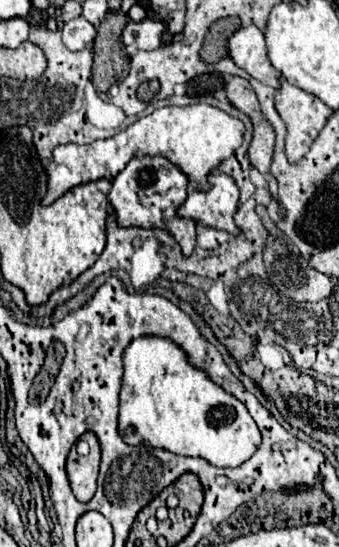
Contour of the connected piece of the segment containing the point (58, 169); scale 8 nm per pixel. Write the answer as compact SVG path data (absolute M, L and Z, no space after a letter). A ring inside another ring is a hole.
M191 104L191 106L165 106L155 110L149 116L139 118L127 130L119 132L113 138L97 140L95 144L79 146L65 144L53 150L53 162L47 166L49 174L49 190L43 198L43 204L53 204L67 190L93 182L99 178L113 180L127 164L127 160L135 156L167 156L173 164L179 164L187 178L191 180L191 188L209 188L209 172L217 168L223 160L227 160L243 142L245 124L239 118L229 116L227 112L211 106L211 104Z

